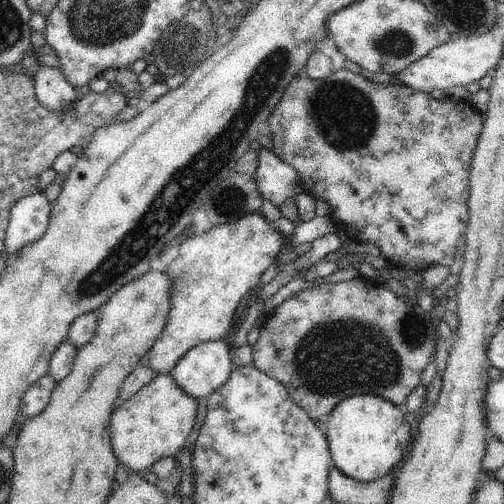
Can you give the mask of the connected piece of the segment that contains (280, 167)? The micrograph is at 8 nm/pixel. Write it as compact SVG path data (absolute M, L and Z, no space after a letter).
M262 147L257 156L258 166L253 176L264 198L280 206L287 198L303 192L300 173L282 162L271 148Z

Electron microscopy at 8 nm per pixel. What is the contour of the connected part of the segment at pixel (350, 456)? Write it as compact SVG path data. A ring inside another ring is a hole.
M356 395L337 404L328 418L327 441L332 464L351 479L365 483L397 471L408 453L410 425L402 410L376 395Z

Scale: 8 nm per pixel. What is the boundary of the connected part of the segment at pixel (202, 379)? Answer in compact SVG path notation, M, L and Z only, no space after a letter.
M208 341L191 348L169 372L177 385L195 399L209 397L224 386L233 371L230 346Z

